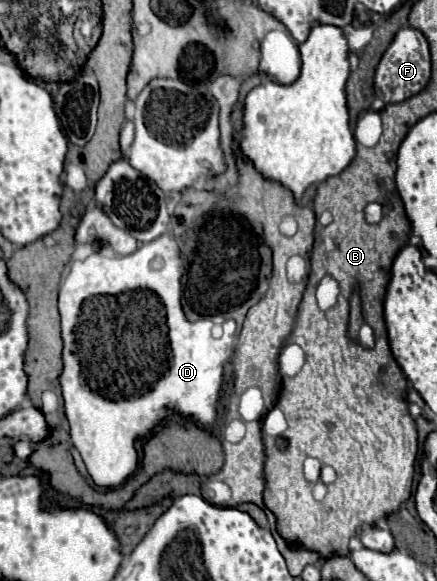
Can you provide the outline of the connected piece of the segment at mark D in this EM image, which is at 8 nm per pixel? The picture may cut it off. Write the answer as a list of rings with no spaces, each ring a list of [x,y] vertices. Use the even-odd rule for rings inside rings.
[[[162,234],[160,238],[142,244],[134,254],[124,256],[124,258],[106,258],[100,254],[92,254],[84,262],[72,262],[70,276],[64,278],[60,284],[60,298],[58,298],[58,308],[62,316],[62,338],[64,338],[64,350],[62,350],[62,360],[64,360],[64,370],[60,374],[60,384],[62,384],[62,394],[64,394],[64,404],[66,404],[66,418],[70,422],[70,436],[72,444],[78,448],[82,454],[82,460],[88,468],[88,474],[100,488],[114,488],[120,486],[138,466],[138,452],[136,452],[136,440],[144,438],[160,420],[164,420],[170,412],[178,412],[182,416],[194,418],[200,426],[210,426],[216,420],[216,402],[218,394],[222,388],[222,374],[224,374],[224,362],[230,360],[232,356],[232,344],[236,340],[236,322],[228,320],[224,324],[224,334],[222,338],[212,338],[212,322],[210,318],[202,318],[196,322],[188,322],[182,312],[182,278],[184,274],[184,260],[180,256],[180,248],[174,242],[172,236]]]

